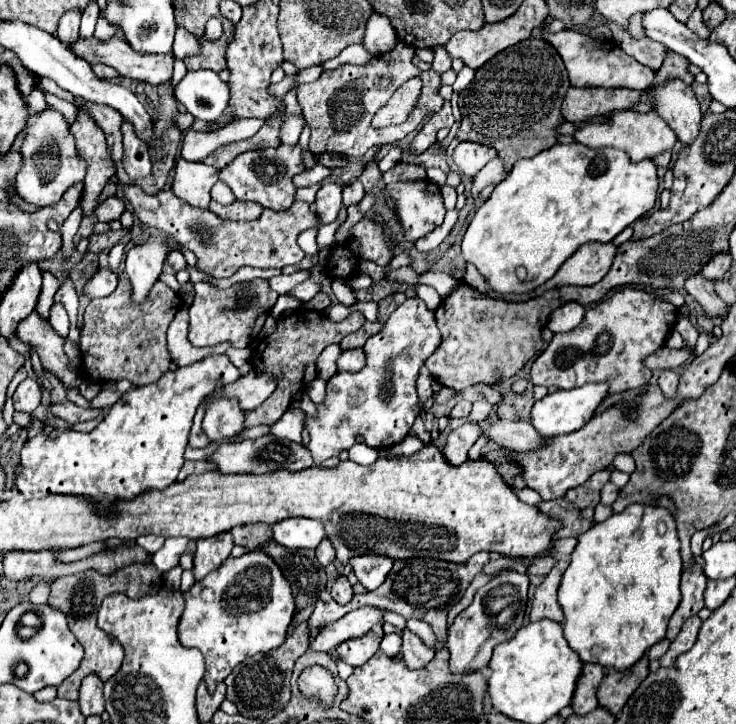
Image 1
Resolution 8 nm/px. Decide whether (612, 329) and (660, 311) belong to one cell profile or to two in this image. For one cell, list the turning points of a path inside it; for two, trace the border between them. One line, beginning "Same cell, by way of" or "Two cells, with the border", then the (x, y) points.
Same cell, by way of (642, 329)

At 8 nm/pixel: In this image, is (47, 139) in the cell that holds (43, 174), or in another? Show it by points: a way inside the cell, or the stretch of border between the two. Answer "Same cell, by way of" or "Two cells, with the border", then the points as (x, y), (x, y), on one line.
Same cell, by way of (48, 157)

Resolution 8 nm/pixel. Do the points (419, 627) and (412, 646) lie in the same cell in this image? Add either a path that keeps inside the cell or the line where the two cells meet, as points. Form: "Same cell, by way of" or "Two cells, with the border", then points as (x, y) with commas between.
Two cells, with the border (407, 628), (407, 630), (419, 636), (429, 648), (434, 649)

